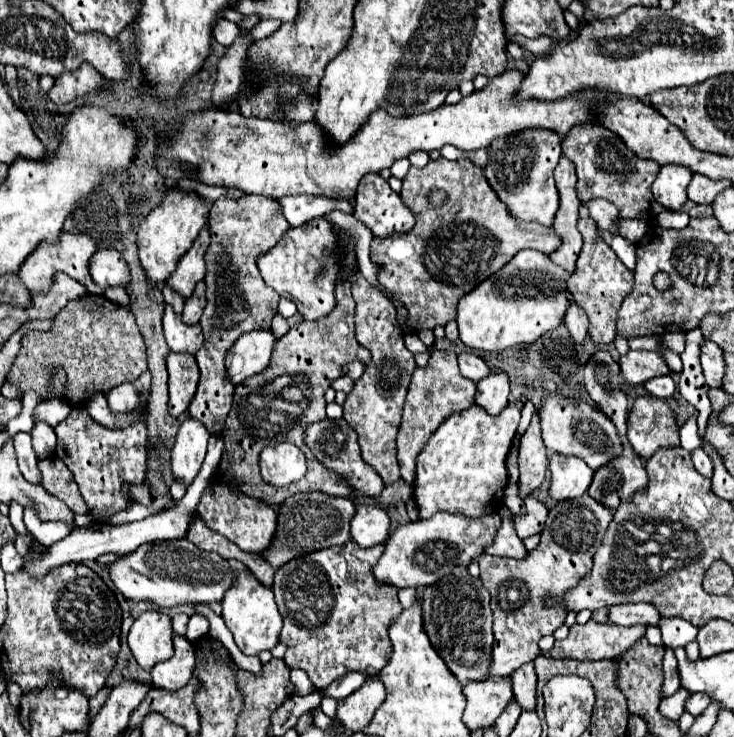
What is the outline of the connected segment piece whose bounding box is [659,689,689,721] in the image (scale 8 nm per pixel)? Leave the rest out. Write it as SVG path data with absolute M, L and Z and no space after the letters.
M679 689L673 697L667 697L661 701L659 705L659 713L671 721L677 721L681 715L683 715L683 703L685 703L685 697L689 697L689 693L685 689Z

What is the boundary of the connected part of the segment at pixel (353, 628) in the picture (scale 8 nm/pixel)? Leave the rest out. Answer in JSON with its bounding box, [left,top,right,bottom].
[273,541,403,689]

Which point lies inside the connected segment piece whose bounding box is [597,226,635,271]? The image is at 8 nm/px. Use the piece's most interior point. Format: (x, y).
(625, 250)

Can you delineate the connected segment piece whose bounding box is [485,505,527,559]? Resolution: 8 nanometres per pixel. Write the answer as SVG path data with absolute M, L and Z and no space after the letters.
M503 505L499 509L499 515L501 515L499 533L495 533L495 541L491 543L491 547L485 553L497 555L497 557L513 557L513 559L527 557L527 549L523 547L523 541L517 537L513 521L505 519L505 515L511 515L511 511Z

